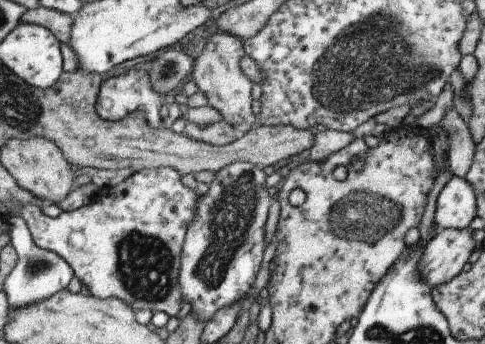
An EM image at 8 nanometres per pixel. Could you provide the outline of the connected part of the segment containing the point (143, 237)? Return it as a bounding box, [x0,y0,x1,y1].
[19,167,200,318]

